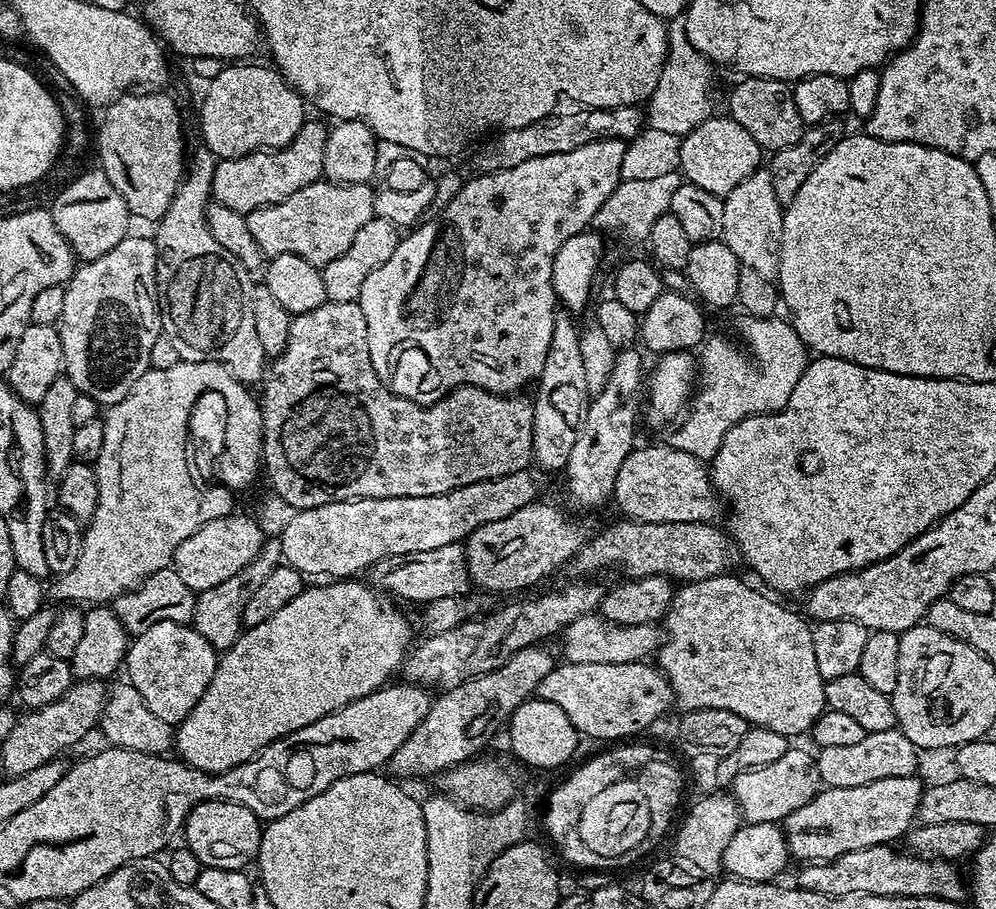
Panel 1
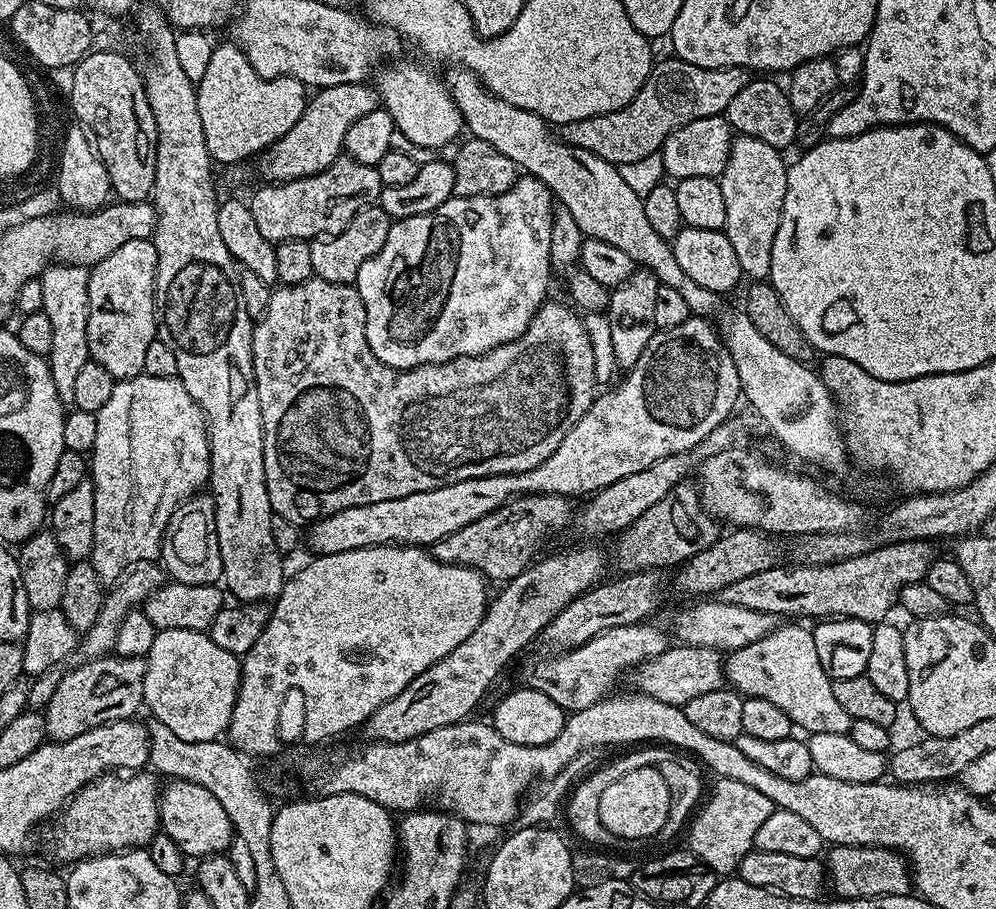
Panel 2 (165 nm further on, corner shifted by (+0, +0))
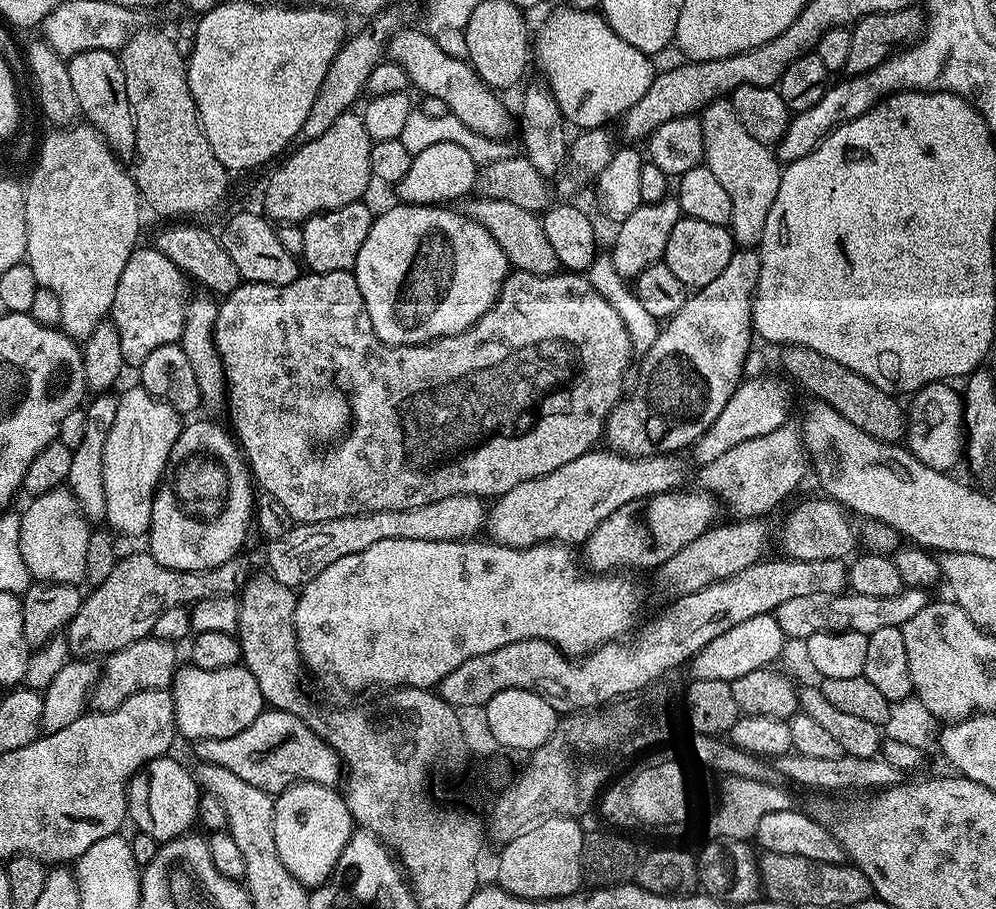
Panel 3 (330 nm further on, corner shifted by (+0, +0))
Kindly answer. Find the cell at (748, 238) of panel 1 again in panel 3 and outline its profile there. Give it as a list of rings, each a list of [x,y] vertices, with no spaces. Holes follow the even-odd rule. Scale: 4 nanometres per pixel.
[[[727,99],[713,100],[699,113],[698,119],[704,139],[704,164],[710,174],[718,178],[718,183],[726,189],[726,194],[730,194],[732,239],[741,248],[756,248],[766,230],[770,206],[774,206],[774,198],[778,198],[781,161],[776,159],[769,145],[746,134],[746,126],[738,122],[738,114],[734,114]]]

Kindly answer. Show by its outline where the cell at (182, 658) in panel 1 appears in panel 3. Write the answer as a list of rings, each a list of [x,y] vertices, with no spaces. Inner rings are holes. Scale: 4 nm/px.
[[[240,664],[226,666],[222,670],[202,670],[191,666],[180,666],[176,669],[176,676],[170,685],[172,701],[174,702],[174,718],[176,731],[189,742],[205,740],[206,738],[230,738],[230,734],[238,734],[258,718],[258,714],[265,711],[266,705],[262,698],[262,690],[258,690],[258,682],[254,674]]]

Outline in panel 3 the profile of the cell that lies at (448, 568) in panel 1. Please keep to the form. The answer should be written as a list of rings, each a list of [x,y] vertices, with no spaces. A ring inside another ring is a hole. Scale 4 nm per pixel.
[[[611,450],[600,451],[582,454],[542,478],[518,482],[505,496],[495,497],[496,505],[488,508],[487,539],[511,548],[549,542],[580,546],[626,502],[679,489],[688,476],[688,464],[680,454],[624,456]]]

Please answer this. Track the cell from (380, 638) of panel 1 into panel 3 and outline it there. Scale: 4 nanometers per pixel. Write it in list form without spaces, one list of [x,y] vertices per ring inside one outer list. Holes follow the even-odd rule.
[[[386,538],[386,542],[374,542],[374,546],[369,546],[367,550],[362,550],[358,554],[346,554],[346,558],[338,558],[338,562],[326,566],[326,570],[322,570],[322,574],[318,574],[318,578],[314,578],[309,584],[305,584],[303,588],[299,589],[294,610],[294,626],[296,627],[296,645],[300,651],[301,661],[309,673],[317,672],[320,676],[329,676],[330,679],[337,680],[348,692],[360,692],[363,688],[376,688],[372,690],[431,689],[433,686],[439,685],[440,680],[446,678],[446,674],[450,674],[450,670],[458,670],[458,666],[462,666],[462,662],[466,662],[478,654],[490,654],[490,650],[510,646],[510,642],[522,642],[523,640],[545,640],[556,645],[556,649],[569,658],[583,658],[604,644],[611,644],[627,637],[641,623],[640,607],[643,606],[644,600],[640,597],[639,586],[628,577],[628,574],[583,572],[580,569],[581,561],[578,556],[578,561],[576,561],[576,556],[572,552],[575,551],[569,545],[555,542],[535,544],[529,548],[511,548],[505,544],[485,542],[480,538],[443,540],[442,542]]]

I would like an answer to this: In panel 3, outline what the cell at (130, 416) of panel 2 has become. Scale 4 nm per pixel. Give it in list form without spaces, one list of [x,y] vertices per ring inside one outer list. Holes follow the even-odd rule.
[[[133,386],[125,396],[119,397],[118,414],[114,414],[114,426],[110,426],[110,438],[106,438],[104,485],[106,524],[121,537],[143,537],[147,533],[152,498],[160,486],[160,477],[164,474],[170,450],[181,427],[181,413],[173,410],[166,402],[154,398],[145,388]]]

